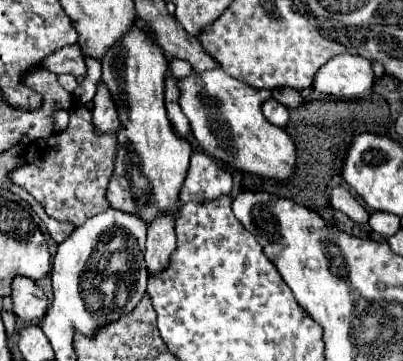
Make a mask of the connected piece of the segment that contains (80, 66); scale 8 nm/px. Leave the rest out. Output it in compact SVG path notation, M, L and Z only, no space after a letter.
M68 45L68 47L52 53L50 57L44 57L42 67L56 75L70 73L74 77L78 77L78 75L86 77L86 63L84 63L84 57L80 57L78 45Z

